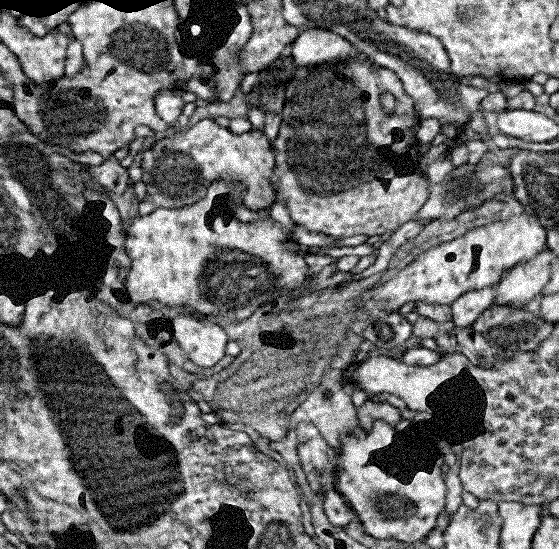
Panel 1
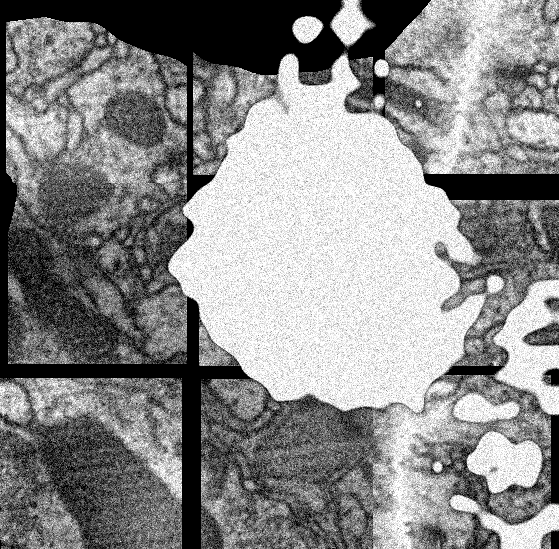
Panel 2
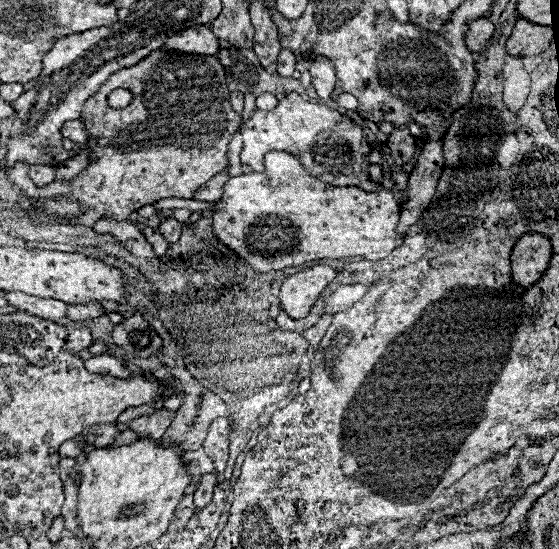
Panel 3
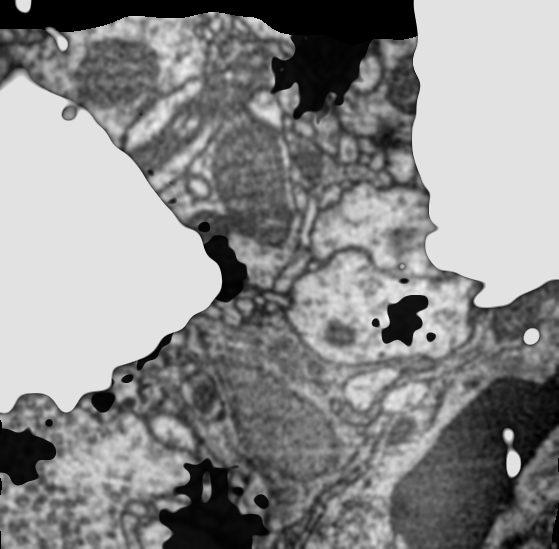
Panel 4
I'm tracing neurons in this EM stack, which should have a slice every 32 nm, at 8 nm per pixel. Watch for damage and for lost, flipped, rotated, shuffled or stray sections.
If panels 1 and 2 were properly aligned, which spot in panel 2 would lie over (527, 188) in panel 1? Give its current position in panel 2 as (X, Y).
(549, 234)

